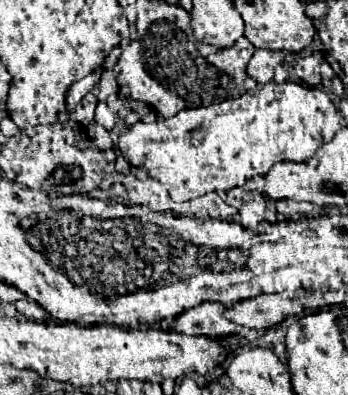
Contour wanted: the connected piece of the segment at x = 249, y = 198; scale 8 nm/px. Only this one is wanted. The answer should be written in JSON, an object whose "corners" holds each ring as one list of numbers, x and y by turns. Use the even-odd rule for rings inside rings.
{"corners":[[247,192,243,206,239,210,239,222,247,228,255,226,257,222,263,220,263,212,265,212,265,198,263,194,257,192]]}

